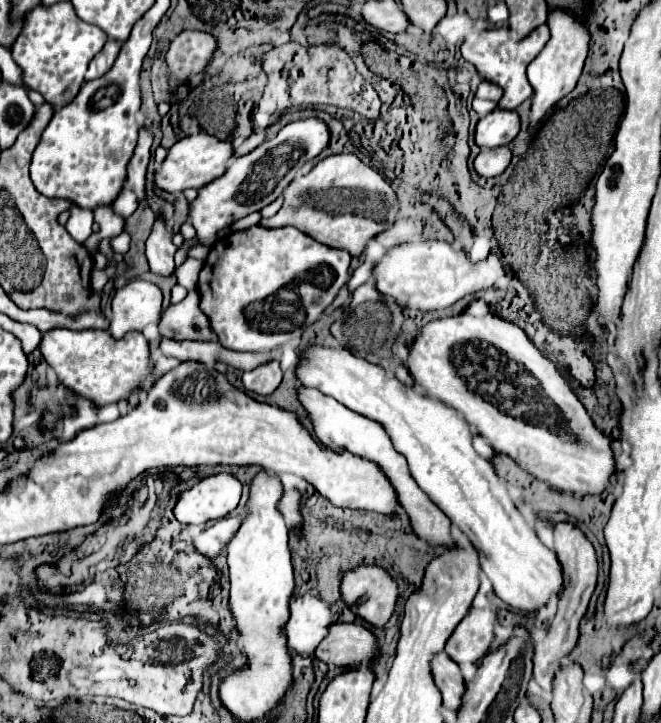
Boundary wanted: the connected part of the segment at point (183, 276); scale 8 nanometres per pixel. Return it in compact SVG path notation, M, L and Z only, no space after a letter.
M187 258L187 260L183 262L183 266L179 266L179 268L175 270L177 282L179 282L181 286L185 286L187 290L195 288L195 282L197 282L197 276L199 276L201 266L203 266L201 260L191 260L191 258Z

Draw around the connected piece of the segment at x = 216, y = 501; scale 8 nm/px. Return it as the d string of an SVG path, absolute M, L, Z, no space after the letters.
M227 472L207 476L193 488L179 494L173 516L181 524L203 524L221 520L233 512L241 500L243 484Z

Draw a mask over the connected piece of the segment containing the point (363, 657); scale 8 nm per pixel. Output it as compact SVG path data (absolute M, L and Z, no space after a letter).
M335 622L327 628L323 642L315 650L317 660L333 666L359 666L361 662L373 664L377 656L379 656L379 650L377 650L375 636L367 628L363 628L361 624L341 624L341 622Z

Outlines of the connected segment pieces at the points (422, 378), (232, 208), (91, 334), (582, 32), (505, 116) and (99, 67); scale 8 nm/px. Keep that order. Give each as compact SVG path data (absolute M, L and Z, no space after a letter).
M459 314L433 320L423 326L421 336L409 346L409 370L431 398L445 402L465 416L495 450L507 454L525 472L555 488L579 496L603 494L615 476L615 458L609 438L593 424L589 412L573 394L557 366L531 342L519 326L499 318L475 318Z
M311 116L289 122L277 132L275 138L265 140L253 152L235 158L223 176L215 178L211 184L199 190L197 200L189 208L189 216L197 230L199 242L203 246L213 246L221 228L229 228L235 220L257 212L279 198L285 186L297 176L301 166L317 158L329 146L329 140L331 132L327 124L317 116Z
M51 330L41 338L41 354L55 370L59 382L95 406L127 400L135 390L149 392L157 382L149 354L149 342L141 332L127 332L123 340L113 340L107 330Z
M551 10L547 18L547 26L551 30L551 40L527 68L527 78L529 84L533 86L533 104L531 104L531 122L529 122L529 128L533 132L547 120L547 116L551 116L559 100L565 98L575 88L583 70L583 62L587 58L587 44L589 44L587 26L565 10Z
M495 108L485 118L477 122L475 142L483 148L499 148L507 146L519 132L519 116L515 110Z
M109 38L109 40L105 42L103 50L91 60L89 70L87 70L87 74L85 74L85 80L95 80L95 78L103 76L103 74L113 66L113 62L115 62L119 50L121 50L121 42Z

